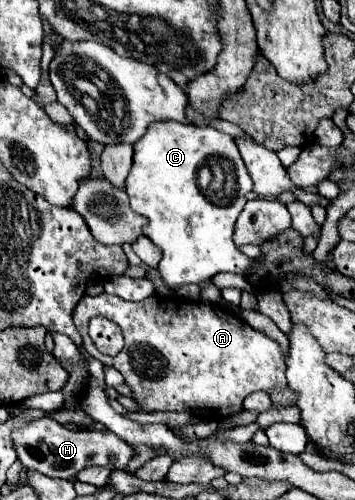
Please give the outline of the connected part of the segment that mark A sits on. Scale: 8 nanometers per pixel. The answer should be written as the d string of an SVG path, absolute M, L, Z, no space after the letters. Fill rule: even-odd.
M99 294L99 296L83 296L79 300L79 304L73 310L73 322L83 338L83 348L87 350L87 354L97 358L105 366L117 368L123 374L125 384L131 388L131 398L143 412L171 410L171 412L191 412L195 416L205 416L209 412L215 414L217 418L227 418L235 412L241 412L245 396L257 390L265 390L271 396L271 400L279 406L293 406L295 394L289 390L285 380L285 362L279 352L279 344L269 336L265 336L263 332L251 328L237 314L221 306L205 302L189 302L181 298L161 300L161 296L157 294L151 294L141 302L127 302L119 296ZM93 316L109 318L123 330L125 346L121 354L105 356L93 346L87 334L89 320Z

